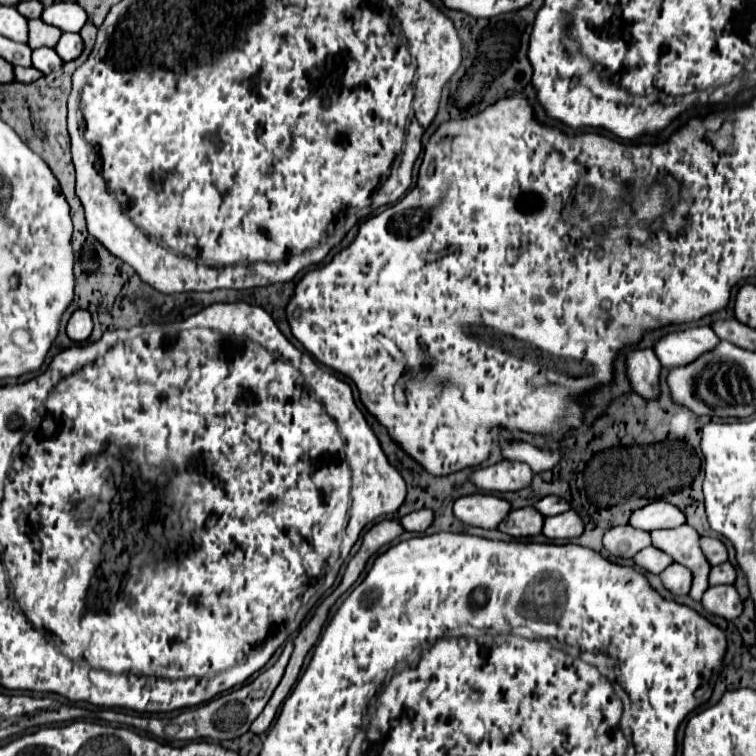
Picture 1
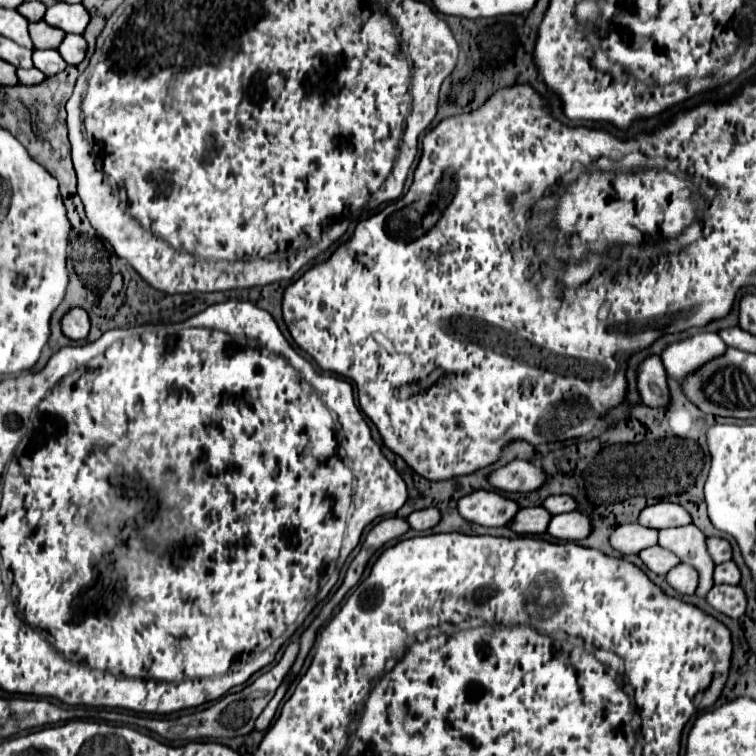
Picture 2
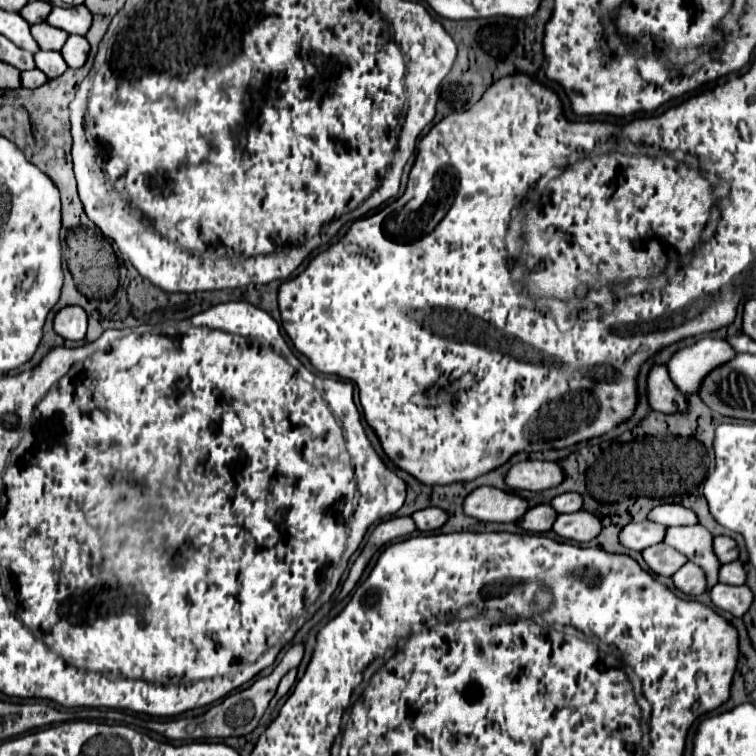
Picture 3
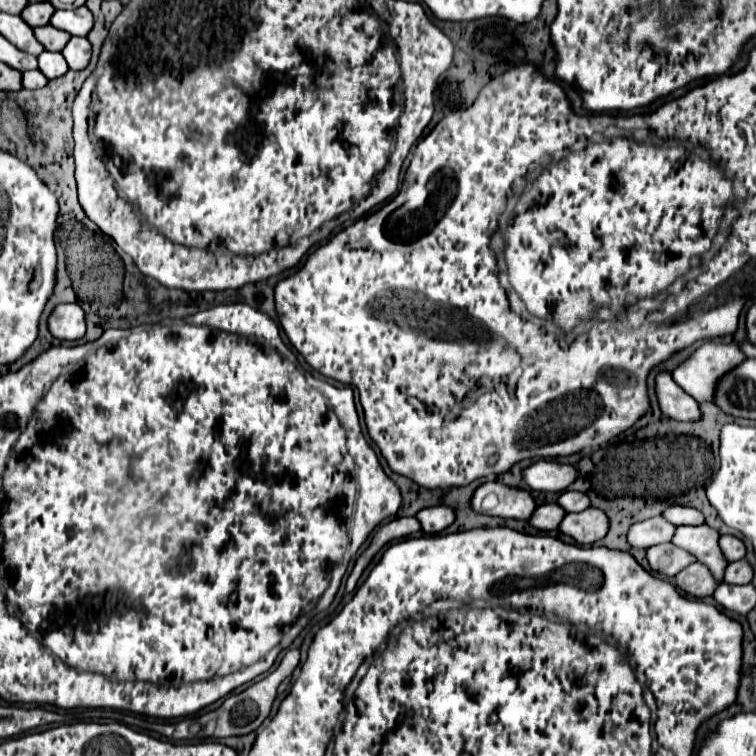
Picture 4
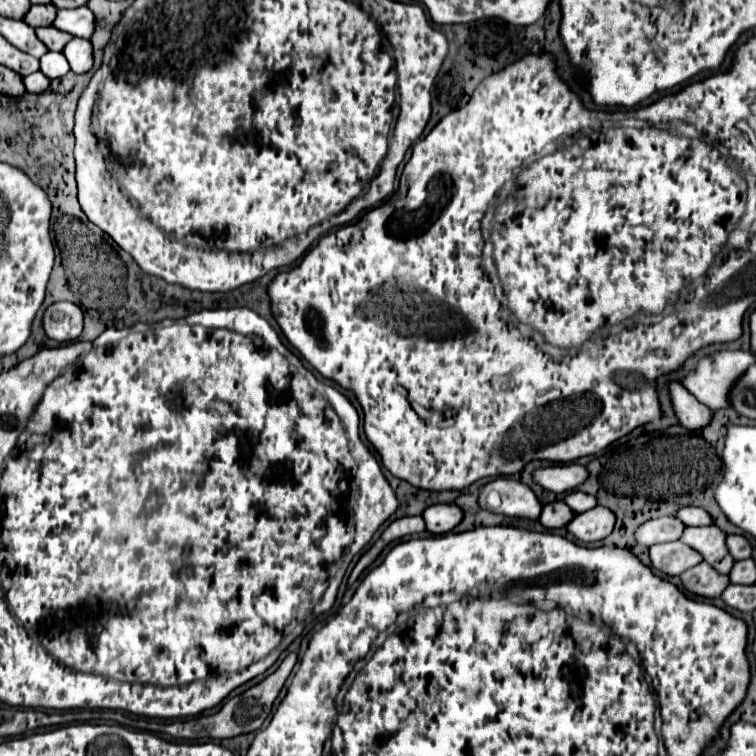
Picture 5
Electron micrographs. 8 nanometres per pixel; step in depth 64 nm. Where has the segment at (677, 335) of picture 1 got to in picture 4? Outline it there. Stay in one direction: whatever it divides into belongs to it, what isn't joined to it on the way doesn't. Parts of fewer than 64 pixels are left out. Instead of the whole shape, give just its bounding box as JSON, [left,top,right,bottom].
[672,340,746,402]

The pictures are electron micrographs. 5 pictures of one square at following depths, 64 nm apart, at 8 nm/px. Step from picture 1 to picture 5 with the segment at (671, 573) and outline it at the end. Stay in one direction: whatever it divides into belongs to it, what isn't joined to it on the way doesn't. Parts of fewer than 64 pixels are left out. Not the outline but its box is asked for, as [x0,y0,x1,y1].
[680,562,730,598]

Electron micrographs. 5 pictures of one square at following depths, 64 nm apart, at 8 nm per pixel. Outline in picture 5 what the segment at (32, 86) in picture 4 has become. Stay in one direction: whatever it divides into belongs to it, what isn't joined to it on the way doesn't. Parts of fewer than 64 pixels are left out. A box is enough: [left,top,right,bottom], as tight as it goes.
[24,72,50,92]

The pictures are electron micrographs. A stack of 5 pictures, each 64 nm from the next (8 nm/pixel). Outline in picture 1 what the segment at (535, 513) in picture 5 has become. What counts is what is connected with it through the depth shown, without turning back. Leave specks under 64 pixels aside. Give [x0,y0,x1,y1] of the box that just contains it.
[454,496,510,528]

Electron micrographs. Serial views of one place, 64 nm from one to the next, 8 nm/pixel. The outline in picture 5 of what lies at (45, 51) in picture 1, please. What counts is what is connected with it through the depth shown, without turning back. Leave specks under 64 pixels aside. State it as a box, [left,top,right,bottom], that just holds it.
[40,52,70,80]

